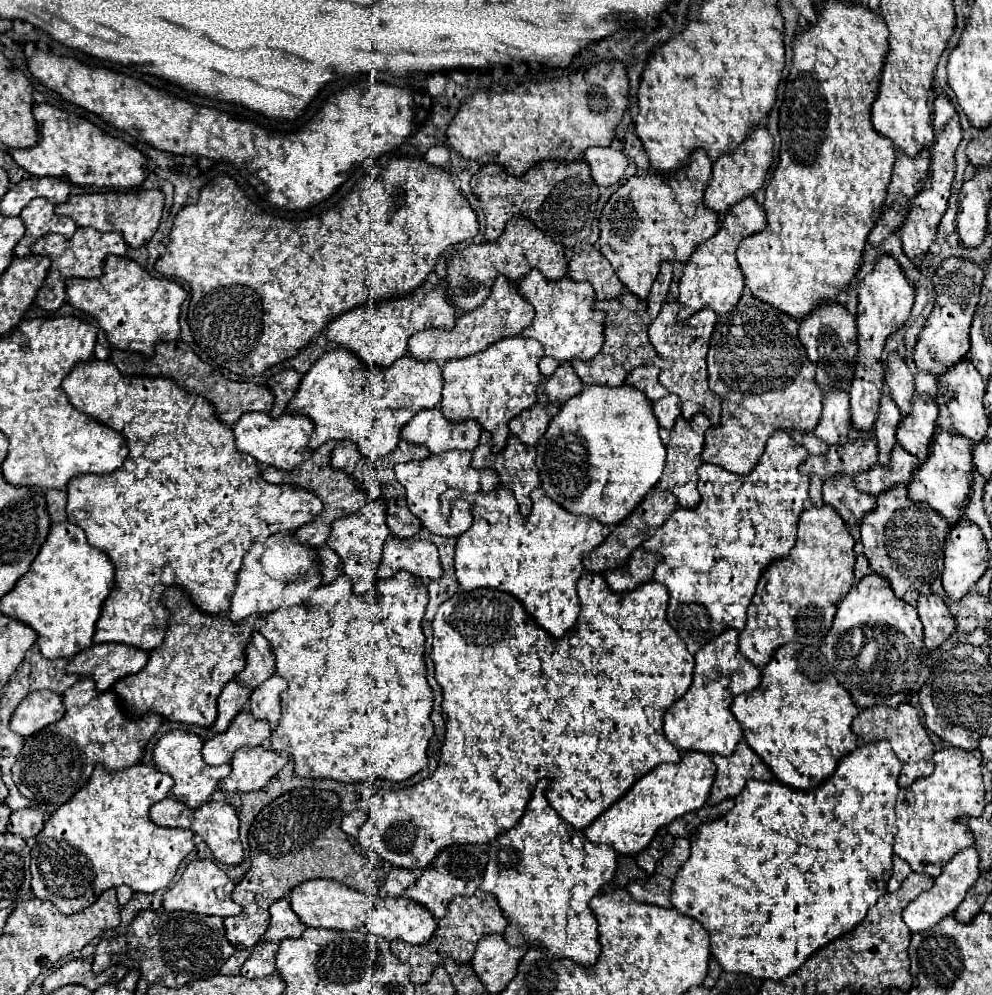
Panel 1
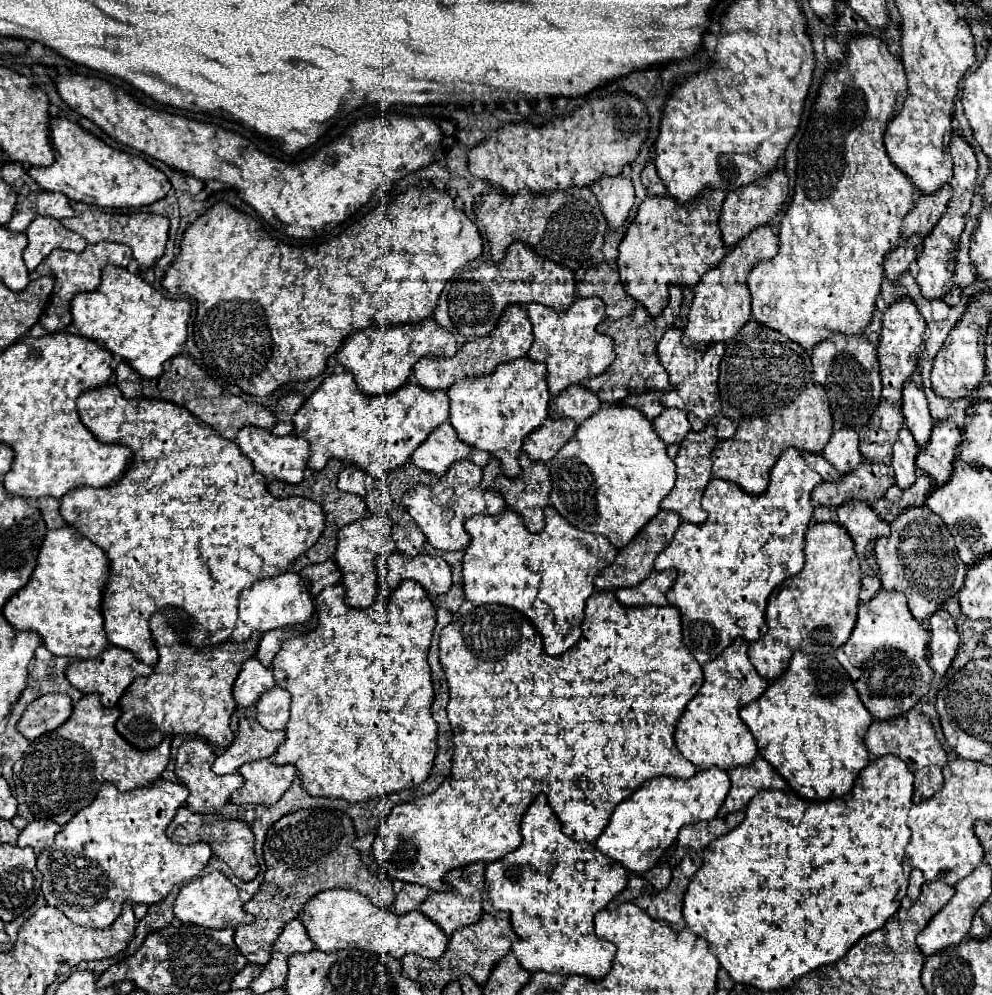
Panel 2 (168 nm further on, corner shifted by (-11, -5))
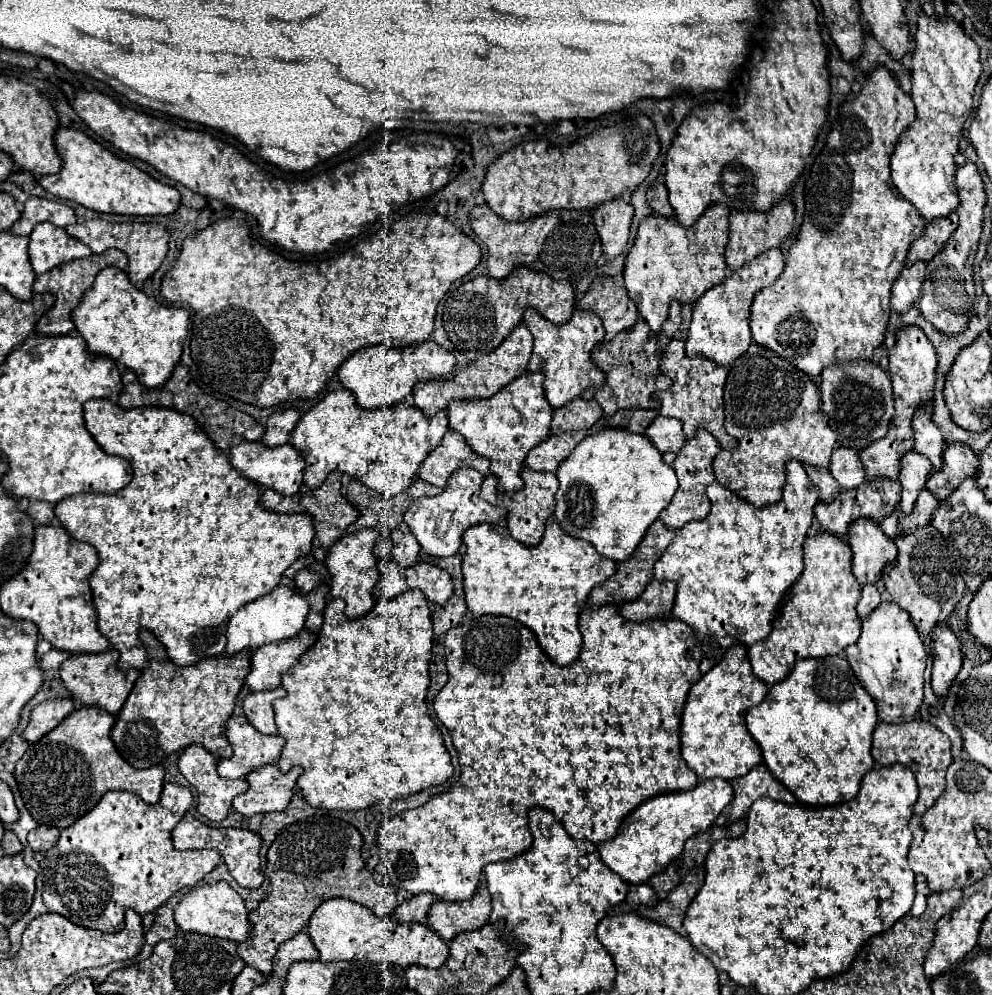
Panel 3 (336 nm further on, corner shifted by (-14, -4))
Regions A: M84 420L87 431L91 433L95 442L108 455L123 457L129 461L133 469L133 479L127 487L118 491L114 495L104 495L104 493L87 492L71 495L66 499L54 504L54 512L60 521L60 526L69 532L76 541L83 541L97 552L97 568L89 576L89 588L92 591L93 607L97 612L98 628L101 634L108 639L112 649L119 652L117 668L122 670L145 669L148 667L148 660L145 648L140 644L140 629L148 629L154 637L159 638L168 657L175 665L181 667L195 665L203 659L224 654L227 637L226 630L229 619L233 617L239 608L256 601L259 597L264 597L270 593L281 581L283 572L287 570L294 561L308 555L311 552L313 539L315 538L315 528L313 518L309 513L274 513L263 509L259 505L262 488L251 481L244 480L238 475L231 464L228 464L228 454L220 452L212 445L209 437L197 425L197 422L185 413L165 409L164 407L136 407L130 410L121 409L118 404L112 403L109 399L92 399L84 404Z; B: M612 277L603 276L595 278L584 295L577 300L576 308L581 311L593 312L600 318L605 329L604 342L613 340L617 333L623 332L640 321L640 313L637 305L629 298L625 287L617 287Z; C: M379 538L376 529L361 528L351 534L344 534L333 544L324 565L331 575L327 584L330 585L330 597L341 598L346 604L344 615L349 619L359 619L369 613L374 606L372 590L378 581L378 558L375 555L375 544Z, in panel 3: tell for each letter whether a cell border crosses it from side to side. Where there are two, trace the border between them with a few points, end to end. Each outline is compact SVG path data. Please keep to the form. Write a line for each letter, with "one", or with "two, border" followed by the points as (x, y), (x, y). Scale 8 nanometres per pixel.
A: one
B: one
C: one

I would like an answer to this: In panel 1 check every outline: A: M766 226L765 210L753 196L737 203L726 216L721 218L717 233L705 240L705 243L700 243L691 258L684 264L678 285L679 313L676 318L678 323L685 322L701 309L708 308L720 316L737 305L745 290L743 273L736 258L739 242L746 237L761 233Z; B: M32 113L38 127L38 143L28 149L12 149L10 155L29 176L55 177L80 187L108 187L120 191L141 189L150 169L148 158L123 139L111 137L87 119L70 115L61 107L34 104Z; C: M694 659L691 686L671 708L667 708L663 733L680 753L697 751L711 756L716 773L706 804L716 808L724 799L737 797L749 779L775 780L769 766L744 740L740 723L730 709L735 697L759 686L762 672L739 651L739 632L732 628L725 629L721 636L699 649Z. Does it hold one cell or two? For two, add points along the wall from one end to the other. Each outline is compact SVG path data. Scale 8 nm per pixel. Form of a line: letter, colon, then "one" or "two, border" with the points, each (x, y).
A: one
B: one
C: two, border (743, 740), (729, 756), (717, 753), (709, 755)

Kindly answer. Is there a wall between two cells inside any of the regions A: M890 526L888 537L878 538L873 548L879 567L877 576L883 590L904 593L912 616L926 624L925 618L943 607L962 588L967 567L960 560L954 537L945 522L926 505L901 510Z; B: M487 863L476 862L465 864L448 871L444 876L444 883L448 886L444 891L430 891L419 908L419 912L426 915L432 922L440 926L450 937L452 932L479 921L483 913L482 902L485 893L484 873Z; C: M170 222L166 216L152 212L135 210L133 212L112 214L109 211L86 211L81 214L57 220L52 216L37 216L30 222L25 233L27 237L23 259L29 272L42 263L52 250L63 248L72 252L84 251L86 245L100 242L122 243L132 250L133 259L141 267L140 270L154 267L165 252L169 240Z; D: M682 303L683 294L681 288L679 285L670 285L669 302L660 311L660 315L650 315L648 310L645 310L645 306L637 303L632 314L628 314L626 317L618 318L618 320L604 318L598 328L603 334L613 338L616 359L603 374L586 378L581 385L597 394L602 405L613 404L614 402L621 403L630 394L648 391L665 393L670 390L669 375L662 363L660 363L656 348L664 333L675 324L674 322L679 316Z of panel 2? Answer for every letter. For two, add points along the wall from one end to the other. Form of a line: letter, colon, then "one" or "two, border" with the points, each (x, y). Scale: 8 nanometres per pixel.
A: one
B: one
C: two, border (61, 221), (69, 229), (77, 231), (88, 244)
D: one

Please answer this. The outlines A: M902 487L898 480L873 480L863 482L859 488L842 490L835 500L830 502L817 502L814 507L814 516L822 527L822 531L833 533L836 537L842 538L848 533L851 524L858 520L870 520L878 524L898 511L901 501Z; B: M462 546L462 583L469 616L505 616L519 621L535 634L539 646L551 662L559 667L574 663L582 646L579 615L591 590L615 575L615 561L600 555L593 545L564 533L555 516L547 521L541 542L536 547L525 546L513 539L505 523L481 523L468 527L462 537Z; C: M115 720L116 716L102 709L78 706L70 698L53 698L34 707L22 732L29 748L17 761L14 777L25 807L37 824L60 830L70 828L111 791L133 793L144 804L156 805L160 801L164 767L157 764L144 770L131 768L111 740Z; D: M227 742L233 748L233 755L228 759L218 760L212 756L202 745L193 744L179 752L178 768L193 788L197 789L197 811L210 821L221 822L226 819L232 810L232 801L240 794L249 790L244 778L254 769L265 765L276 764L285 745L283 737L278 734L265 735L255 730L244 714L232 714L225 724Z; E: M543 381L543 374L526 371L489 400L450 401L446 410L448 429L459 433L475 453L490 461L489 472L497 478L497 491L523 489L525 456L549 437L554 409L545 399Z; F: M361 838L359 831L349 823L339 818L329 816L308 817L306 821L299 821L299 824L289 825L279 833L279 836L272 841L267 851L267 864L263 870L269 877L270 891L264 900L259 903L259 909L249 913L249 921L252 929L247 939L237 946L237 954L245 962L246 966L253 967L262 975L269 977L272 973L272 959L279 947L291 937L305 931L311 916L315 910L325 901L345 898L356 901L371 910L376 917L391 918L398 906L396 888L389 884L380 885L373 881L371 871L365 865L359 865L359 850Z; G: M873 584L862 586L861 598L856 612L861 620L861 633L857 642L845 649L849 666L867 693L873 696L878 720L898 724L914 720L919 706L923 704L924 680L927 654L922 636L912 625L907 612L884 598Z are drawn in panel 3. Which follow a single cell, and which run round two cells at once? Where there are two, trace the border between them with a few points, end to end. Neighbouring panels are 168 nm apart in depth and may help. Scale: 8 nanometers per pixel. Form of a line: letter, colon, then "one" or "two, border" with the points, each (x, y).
A: one
B: one
C: two, border (77, 705), (58, 725), (37, 741), (29, 744)
D: two, border (219, 760), (216, 764), (216, 770), (221, 776), (224, 778), (243, 779)
E: one
F: one
G: two, border (883, 597), (875, 608), (860, 619)

